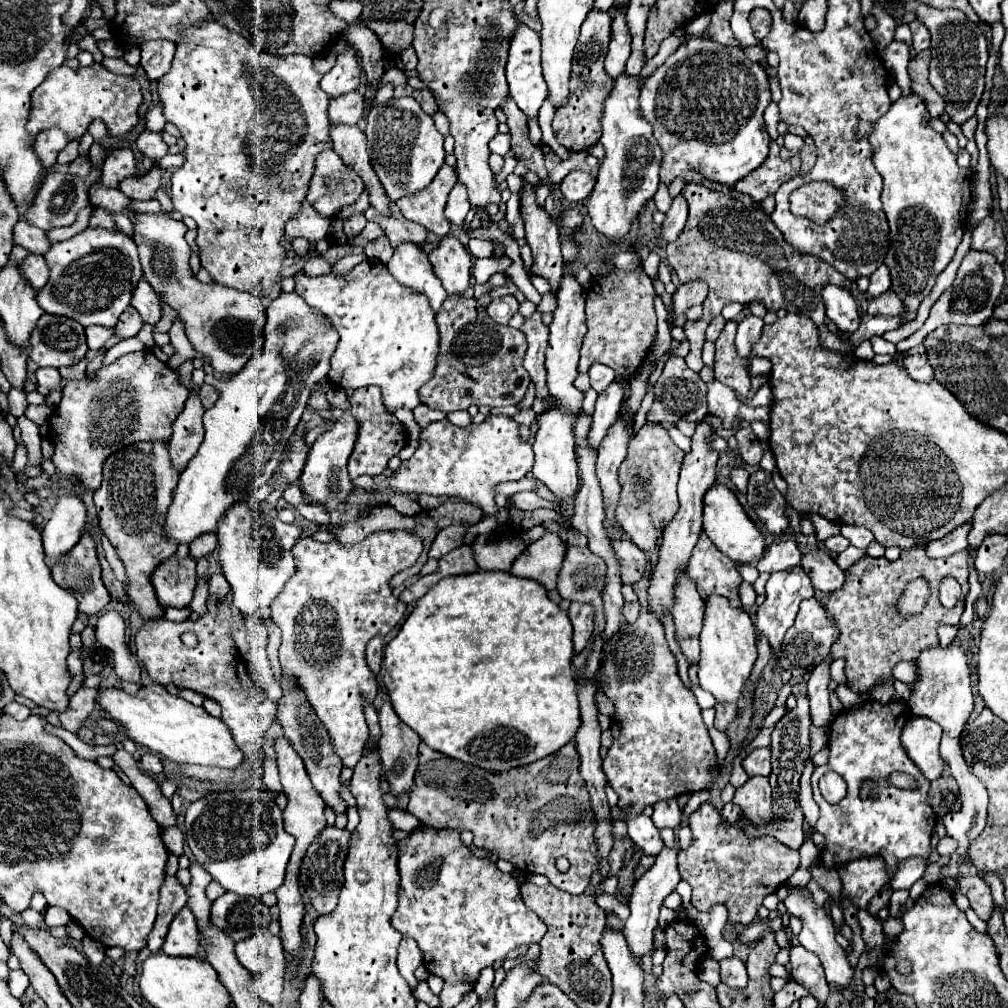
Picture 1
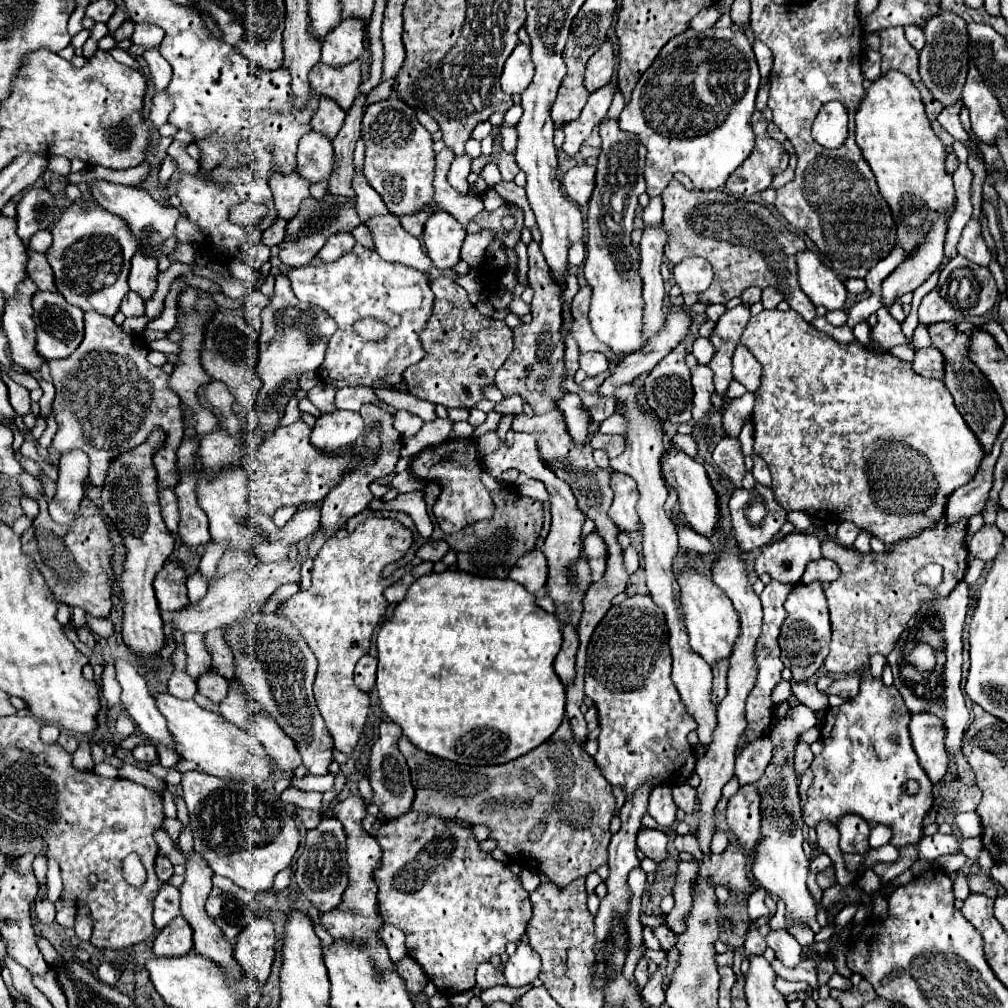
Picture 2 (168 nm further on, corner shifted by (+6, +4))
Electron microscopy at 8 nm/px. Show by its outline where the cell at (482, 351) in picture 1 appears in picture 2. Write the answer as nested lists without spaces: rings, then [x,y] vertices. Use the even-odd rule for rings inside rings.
[[[440,275],[430,281],[430,287],[434,291],[434,311],[428,317],[426,329],[420,333],[420,341],[424,347],[424,359],[404,371],[404,383],[408,385],[408,391],[420,399],[426,399],[434,405],[444,407],[466,407],[472,409],[480,399],[480,389],[484,385],[494,383],[494,373],[502,367],[502,363],[512,353],[512,329],[498,319],[484,317],[478,313],[478,309],[468,301],[466,291],[450,277]]]

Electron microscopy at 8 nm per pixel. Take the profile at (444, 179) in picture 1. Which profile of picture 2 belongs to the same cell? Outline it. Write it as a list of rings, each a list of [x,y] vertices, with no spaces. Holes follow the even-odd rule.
[[[428,205],[426,209],[422,209],[422,211],[420,211],[420,213],[416,213],[416,215],[406,215],[406,217],[400,217],[400,223],[402,223],[402,227],[404,227],[410,235],[420,237],[420,235],[422,235],[422,227],[424,227],[426,219],[430,217],[430,213],[432,213],[432,207]]]

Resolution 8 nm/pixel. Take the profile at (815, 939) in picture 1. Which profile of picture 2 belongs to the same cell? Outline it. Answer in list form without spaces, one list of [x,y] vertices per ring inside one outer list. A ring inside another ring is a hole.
[[[796,705],[792,713],[784,719],[780,719],[772,733],[772,759],[768,767],[764,769],[764,775],[756,781],[756,789],[762,799],[762,827],[760,835],[762,839],[756,843],[756,857],[750,867],[754,881],[766,889],[768,893],[780,897],[786,903],[786,917],[792,919],[796,925],[804,923],[808,917],[816,917],[818,903],[812,899],[806,887],[806,875],[808,875],[808,857],[804,855],[802,841],[804,841],[804,819],[802,819],[802,807],[800,807],[800,795],[798,795],[798,775],[794,771],[794,749],[798,745],[798,737],[806,733],[810,727],[816,725],[816,715],[812,709],[804,705]]]

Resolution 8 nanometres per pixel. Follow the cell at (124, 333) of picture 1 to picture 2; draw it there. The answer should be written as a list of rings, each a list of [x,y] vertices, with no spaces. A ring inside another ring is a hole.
[[[128,291],[128,295],[124,297],[120,311],[126,317],[140,317],[144,315],[144,299],[140,299],[140,295],[136,295],[136,291]]]

